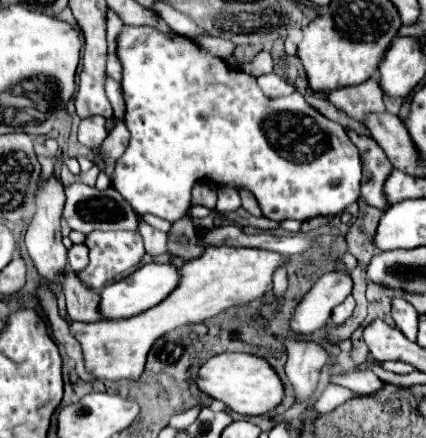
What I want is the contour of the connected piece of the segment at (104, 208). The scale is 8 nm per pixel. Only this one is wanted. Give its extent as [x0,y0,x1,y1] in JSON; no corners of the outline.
[64,183,138,235]

